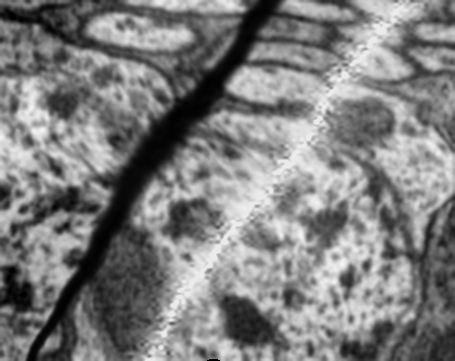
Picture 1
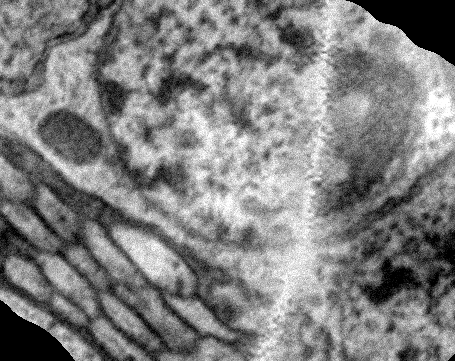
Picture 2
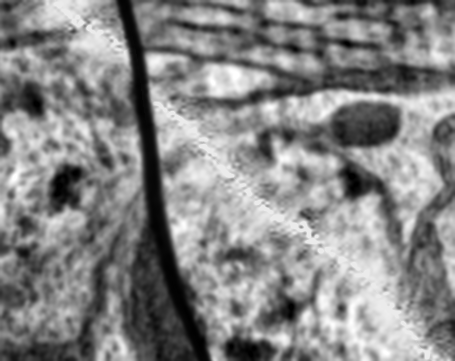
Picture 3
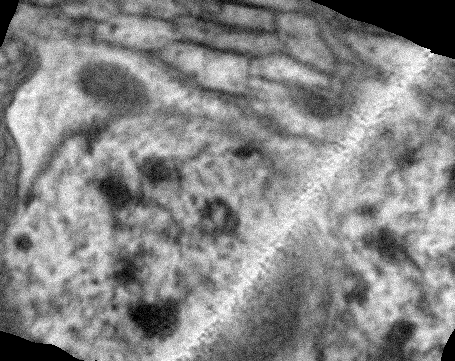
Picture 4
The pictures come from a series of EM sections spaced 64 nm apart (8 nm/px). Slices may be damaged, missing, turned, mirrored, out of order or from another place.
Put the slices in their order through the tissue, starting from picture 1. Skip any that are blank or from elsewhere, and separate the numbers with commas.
1, 4, 3, 2

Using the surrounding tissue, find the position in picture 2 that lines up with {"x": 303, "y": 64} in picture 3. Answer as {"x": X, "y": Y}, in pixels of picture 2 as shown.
{"x": 80, "y": 219}

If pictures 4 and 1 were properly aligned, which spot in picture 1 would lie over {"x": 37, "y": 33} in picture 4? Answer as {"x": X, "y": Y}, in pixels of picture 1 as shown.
{"x": 454, "y": 95}

